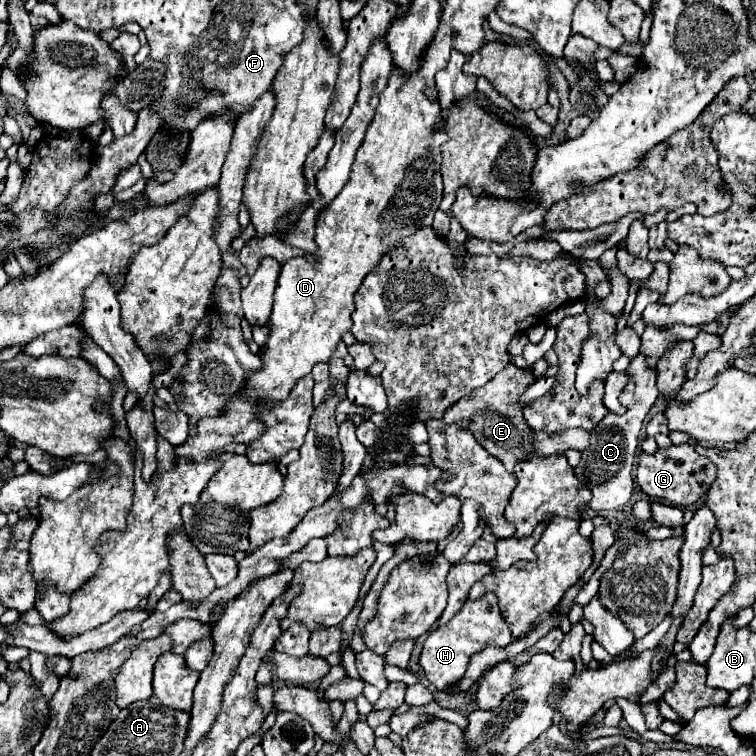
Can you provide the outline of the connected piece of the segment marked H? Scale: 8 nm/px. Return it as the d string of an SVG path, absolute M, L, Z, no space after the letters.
M486 592L480 600L468 600L460 612L456 612L456 616L436 628L424 642L424 650L420 654L420 666L426 672L426 678L438 688L438 690L446 690L454 684L458 684L464 678L464 672L470 664L470 658L488 648L488 646L508 646L512 642L512 634L502 618L498 600L494 592Z

